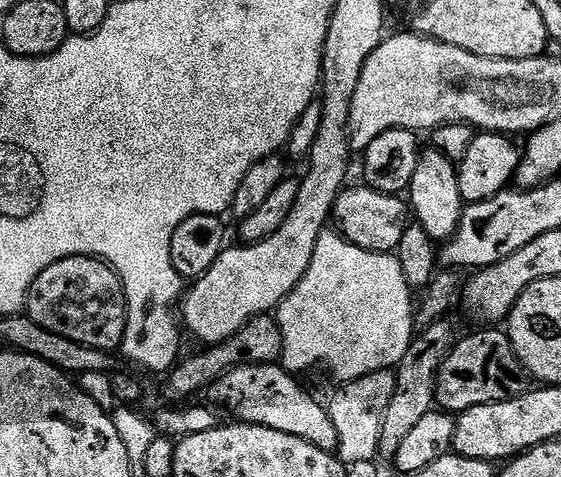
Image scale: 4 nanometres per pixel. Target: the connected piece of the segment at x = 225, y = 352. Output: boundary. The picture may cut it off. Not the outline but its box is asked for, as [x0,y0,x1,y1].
[166,316,283,404]

